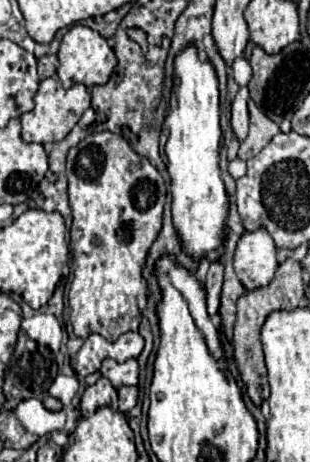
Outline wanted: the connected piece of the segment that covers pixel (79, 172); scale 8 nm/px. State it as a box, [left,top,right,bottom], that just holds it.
[67,132,167,342]

